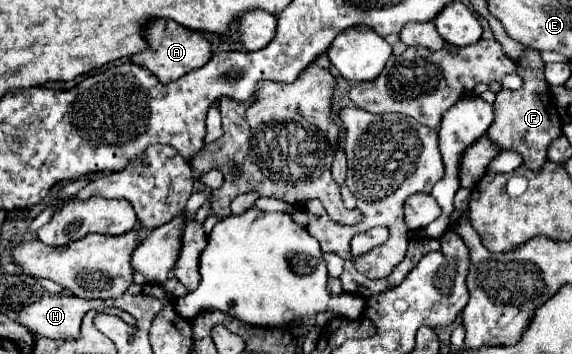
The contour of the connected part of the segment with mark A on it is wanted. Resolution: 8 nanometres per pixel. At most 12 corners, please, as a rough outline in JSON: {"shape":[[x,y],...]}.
{"shape":[[151,18],[149,46],[131,62],[161,84],[205,66],[211,44],[173,20]]}

